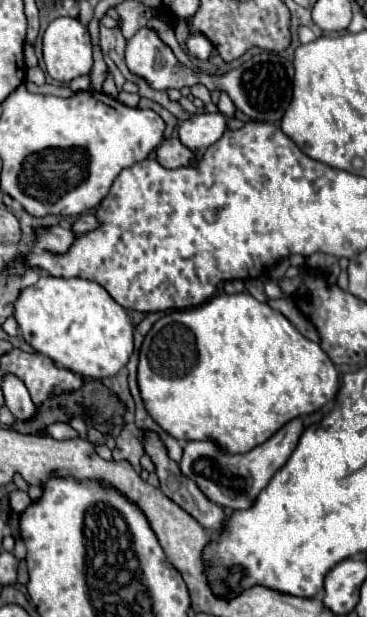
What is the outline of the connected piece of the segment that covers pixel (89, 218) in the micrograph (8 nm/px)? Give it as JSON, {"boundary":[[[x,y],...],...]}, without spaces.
{"boundary":[[[84,213],[84,215],[80,215],[80,217],[74,221],[72,231],[74,231],[74,233],[88,233],[88,231],[94,231],[94,229],[98,229],[98,227],[100,227],[98,217],[96,217],[94,213]]]}

